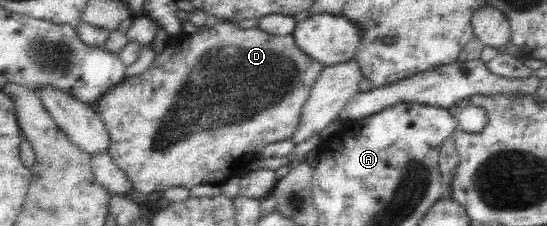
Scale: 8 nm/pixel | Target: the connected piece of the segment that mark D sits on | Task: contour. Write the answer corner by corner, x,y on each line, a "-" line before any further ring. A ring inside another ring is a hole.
220,20
212,28
198,27
192,34
180,33
179,35
166,37
165,41
159,43
154,62
140,76
125,78
120,84
109,88
96,102
95,110
100,113
100,118
104,121
104,127
110,136
108,154
111,159
120,167
128,179
132,181
132,187
137,192
149,195
152,192
164,191
174,186
182,188
195,187
197,184
220,184
230,179
236,166
245,161
252,161
264,146
276,143
280,140
292,139
296,134
296,127
300,120
300,113
308,98
312,85
320,77
324,66
313,60
306,53
297,48
292,35
276,36
263,32
262,30
250,28
242,30
235,22

